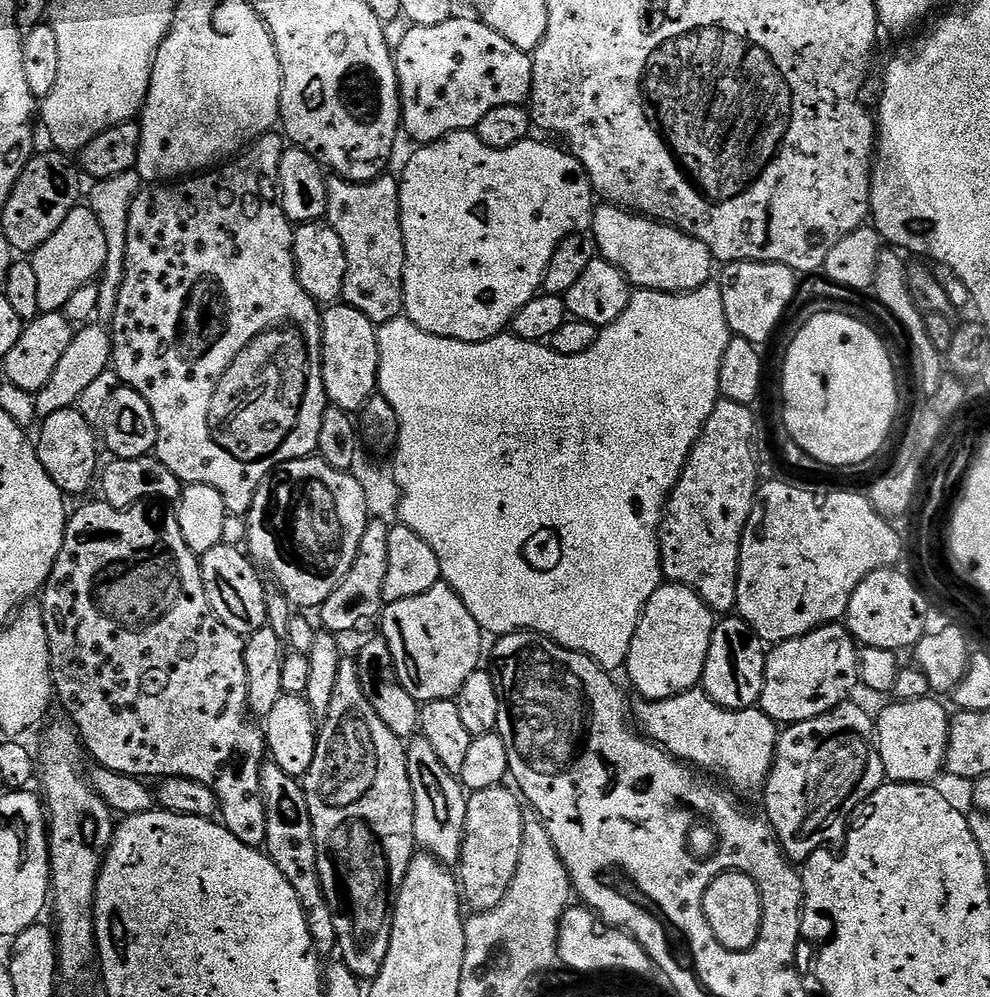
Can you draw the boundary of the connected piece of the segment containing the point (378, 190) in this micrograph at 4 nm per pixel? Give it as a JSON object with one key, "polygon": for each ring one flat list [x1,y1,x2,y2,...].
{"polygon":[[385,174,364,184,333,175,328,181,326,223,342,238,346,250,343,303,362,310,379,326,404,312,404,235,400,225,400,186,397,177]]}

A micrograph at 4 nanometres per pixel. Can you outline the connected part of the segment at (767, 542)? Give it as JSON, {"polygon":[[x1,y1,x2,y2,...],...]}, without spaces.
{"polygon":[[782,478,761,483,740,543,735,611,768,646,793,640,823,624,843,621,856,587,871,572,899,565,904,544,888,524,891,523,881,516,867,495,861,493,859,496,856,492,807,488,804,484,787,484]]}

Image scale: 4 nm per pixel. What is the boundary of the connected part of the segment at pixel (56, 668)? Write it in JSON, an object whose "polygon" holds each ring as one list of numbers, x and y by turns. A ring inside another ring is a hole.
{"polygon":[[103,502,82,505,77,512,73,511,71,515,69,515,68,525,64,531,64,545,58,554,58,558,54,562,54,570,50,574,50,578,43,586,42,597,43,596,42,607,44,610,44,621,46,622,46,634,50,638,50,662,52,663,52,687,54,689,54,696,59,702,59,705,61,702,65,710,68,711,70,716,68,718,74,723,87,755,89,752,89,754,96,759,95,763,99,765,99,767,110,770,111,772,117,772,118,774,143,777,145,775,144,772,160,772,159,774,188,776,191,780,202,782,207,788,214,790,214,794,220,803,219,815,222,817,224,827,230,830,230,834,234,834,234,838,246,842,246,846,260,848,266,838,266,806,264,805,264,794,260,791,260,771,266,759,266,741,264,739,263,727,253,719,248,707,248,675,246,674,246,658,244,657,245,637,239,636,234,630,230,630,230,626,226,626,220,621,218,614,214,614,214,610,210,606,210,598,206,598,206,586,202,582,200,556,192,552,190,546,186,546,186,542,182,538,182,526,178,526,178,518,176,517,175,511,160,502,141,502,139,504,133,504,131,508,115,508]]}

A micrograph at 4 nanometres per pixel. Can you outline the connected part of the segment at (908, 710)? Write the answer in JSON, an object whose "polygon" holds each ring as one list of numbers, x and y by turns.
{"polygon":[[936,698,927,700,901,700,891,702,875,717,876,749,880,752,885,777,897,784,927,784,935,781,939,772,945,771,944,759,948,753,948,729,950,712,947,712]]}

